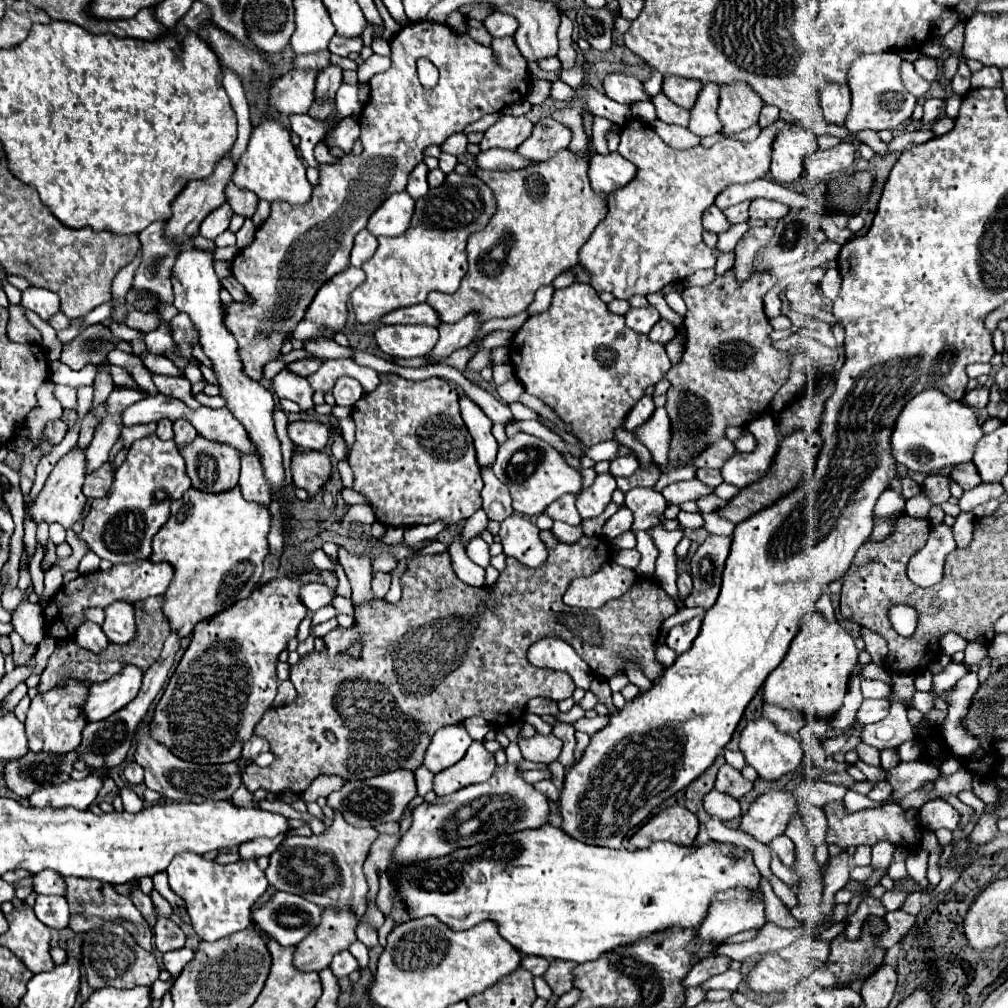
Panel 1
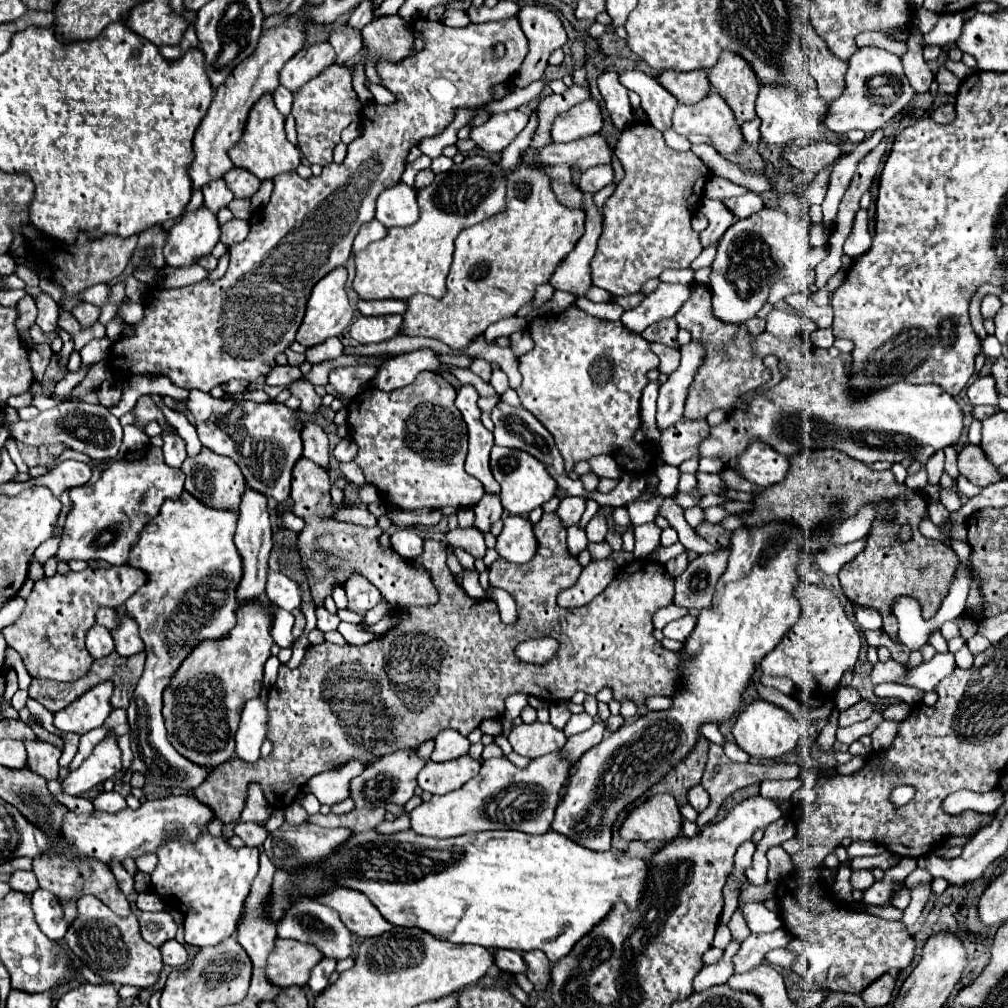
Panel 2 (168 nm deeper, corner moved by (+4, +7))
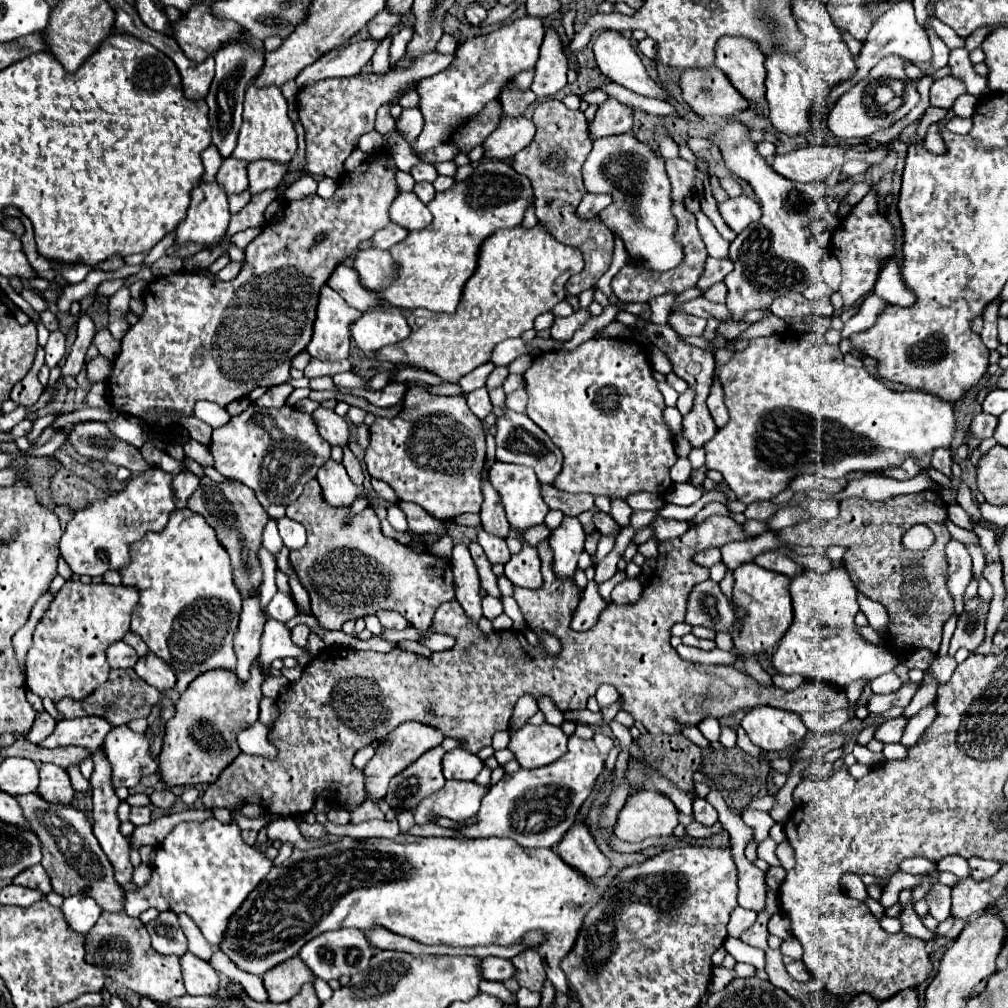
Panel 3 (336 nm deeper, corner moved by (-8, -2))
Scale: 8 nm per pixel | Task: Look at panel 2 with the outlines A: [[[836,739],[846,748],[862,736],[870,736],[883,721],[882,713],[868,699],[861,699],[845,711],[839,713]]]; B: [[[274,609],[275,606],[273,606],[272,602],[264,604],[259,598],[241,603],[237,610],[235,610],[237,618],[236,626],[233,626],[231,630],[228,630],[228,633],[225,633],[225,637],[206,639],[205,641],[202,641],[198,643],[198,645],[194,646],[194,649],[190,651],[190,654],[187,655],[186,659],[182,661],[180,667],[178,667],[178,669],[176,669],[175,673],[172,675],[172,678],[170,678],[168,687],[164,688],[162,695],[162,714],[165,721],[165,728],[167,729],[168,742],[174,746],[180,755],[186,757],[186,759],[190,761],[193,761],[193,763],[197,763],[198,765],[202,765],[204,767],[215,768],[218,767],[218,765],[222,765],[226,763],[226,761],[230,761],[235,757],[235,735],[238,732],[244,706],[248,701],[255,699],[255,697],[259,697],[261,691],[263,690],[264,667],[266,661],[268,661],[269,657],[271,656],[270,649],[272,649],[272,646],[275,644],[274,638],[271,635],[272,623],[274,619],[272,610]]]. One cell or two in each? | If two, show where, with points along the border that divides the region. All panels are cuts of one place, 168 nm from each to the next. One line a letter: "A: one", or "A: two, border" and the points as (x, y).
A: two, border (877, 710), (864, 720), (839, 727)
B: one

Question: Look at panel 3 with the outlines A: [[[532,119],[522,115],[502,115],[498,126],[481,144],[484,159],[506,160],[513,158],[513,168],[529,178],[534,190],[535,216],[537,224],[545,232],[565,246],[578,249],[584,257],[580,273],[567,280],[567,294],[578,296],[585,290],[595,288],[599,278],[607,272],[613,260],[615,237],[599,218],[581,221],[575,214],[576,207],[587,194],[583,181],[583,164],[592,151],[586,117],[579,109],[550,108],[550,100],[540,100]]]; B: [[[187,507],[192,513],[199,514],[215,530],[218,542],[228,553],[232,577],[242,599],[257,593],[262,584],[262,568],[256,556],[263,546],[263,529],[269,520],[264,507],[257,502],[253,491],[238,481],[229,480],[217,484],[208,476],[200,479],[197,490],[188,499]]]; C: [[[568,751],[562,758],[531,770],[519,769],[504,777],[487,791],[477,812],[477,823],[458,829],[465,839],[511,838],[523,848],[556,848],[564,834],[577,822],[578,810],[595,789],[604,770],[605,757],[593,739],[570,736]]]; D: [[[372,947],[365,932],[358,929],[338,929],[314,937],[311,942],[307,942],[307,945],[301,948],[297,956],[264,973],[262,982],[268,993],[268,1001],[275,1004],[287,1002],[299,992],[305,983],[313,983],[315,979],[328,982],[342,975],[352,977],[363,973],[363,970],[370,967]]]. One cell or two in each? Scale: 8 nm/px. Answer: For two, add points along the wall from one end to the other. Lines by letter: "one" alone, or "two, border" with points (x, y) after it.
A: two, border (531, 120), (534, 127), (532, 139), (512, 157)
B: one
C: one
D: two, border (297, 954), (306, 966), (315, 978)

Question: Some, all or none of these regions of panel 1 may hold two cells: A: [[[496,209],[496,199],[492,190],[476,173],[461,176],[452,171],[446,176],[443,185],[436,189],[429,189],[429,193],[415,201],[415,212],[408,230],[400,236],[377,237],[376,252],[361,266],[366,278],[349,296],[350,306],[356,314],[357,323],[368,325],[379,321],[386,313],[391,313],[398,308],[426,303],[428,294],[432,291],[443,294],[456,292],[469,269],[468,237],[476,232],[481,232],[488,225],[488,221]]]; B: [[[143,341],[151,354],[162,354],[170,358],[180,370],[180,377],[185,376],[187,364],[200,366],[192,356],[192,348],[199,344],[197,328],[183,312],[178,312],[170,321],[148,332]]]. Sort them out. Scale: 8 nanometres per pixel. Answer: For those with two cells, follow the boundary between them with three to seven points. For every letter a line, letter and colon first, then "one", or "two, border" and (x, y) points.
A: one
B: two, border (166, 321), (175, 350), (167, 351), (163, 355)

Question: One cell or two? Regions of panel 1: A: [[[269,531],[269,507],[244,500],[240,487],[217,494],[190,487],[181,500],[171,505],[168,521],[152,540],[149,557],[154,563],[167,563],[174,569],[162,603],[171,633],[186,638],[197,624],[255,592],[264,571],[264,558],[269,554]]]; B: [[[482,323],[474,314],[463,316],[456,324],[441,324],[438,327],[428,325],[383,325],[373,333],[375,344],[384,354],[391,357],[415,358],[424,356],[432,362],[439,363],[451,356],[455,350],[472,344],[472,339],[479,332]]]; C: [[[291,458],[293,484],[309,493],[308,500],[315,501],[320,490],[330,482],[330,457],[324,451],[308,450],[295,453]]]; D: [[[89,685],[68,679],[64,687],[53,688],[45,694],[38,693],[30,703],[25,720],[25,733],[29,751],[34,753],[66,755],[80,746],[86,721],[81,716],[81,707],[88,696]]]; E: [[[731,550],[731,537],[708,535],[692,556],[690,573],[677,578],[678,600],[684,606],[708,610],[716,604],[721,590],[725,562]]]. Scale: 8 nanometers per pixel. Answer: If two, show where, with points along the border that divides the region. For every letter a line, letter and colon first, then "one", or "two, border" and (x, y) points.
A: one
B: two, border (437, 327), (438, 337), (435, 344), (424, 356)
C: one
D: one
E: two, border (691, 574), (692, 587), (683, 601)

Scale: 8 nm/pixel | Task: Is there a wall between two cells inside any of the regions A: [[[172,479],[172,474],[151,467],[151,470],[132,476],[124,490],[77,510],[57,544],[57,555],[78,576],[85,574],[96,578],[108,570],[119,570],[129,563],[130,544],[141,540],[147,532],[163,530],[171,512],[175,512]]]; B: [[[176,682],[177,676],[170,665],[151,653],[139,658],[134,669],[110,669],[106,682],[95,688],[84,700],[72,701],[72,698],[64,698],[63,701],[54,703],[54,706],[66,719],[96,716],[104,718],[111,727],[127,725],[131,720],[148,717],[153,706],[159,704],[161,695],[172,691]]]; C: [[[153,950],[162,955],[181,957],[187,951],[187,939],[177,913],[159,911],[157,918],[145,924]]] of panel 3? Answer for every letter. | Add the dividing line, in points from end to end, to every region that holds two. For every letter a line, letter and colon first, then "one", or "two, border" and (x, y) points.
A: one
B: two, border (133, 669), (143, 681), (162, 693)
C: one

